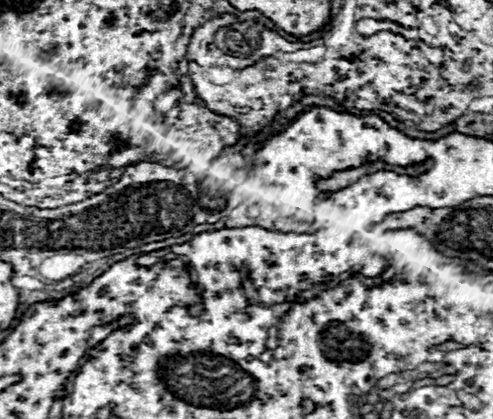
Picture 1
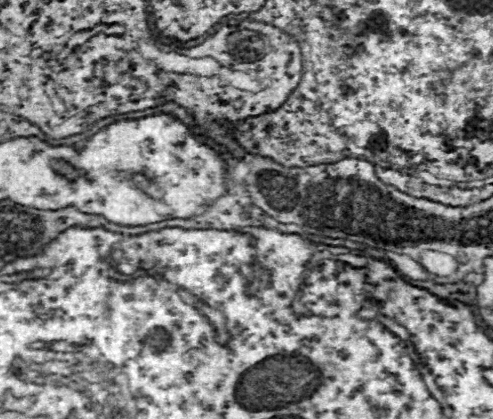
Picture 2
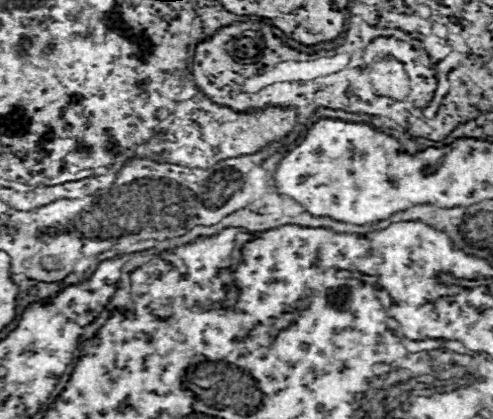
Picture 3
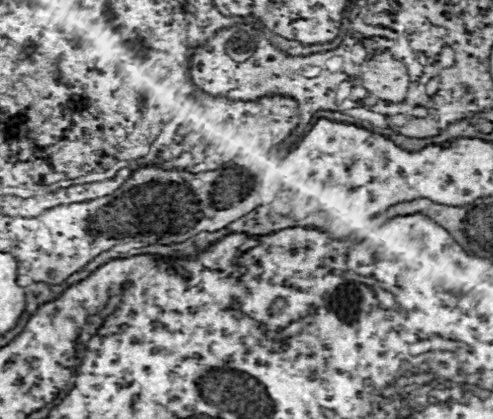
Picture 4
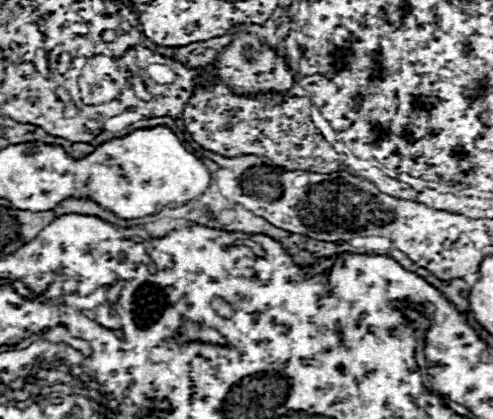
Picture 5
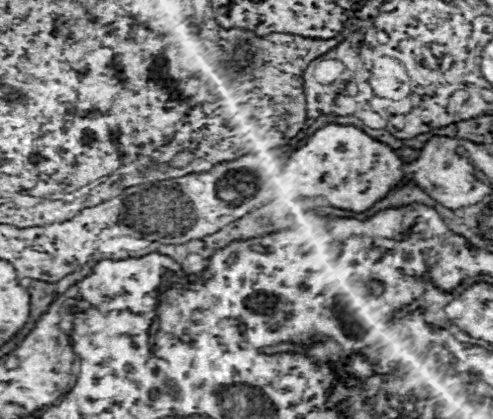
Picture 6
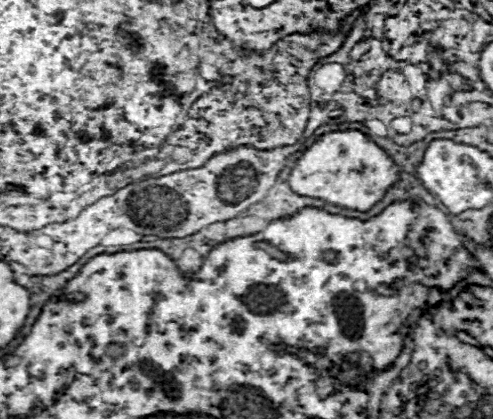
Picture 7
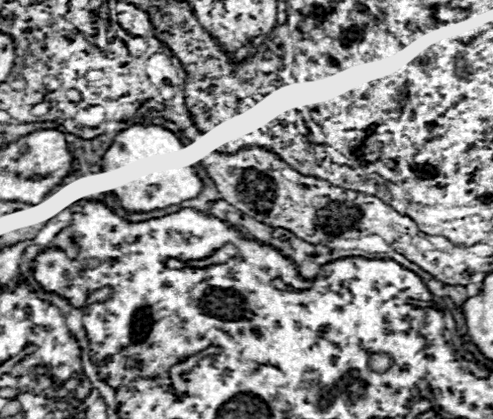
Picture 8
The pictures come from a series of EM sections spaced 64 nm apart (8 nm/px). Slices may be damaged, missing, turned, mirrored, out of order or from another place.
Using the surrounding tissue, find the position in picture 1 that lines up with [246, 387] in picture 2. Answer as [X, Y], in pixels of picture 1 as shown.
[251, 389]

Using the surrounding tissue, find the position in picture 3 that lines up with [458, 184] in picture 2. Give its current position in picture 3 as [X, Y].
[34, 184]

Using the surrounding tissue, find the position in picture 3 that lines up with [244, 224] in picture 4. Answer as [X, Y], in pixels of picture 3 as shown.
[239, 221]

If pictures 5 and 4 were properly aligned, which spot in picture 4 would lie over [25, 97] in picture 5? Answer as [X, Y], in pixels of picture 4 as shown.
[462, 94]

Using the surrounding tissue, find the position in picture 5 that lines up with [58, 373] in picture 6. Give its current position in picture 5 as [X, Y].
[437, 369]

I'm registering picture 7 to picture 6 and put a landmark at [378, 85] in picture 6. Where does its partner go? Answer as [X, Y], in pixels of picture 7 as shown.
[381, 89]

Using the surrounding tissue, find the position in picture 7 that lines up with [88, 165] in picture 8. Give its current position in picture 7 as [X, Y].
[401, 173]

